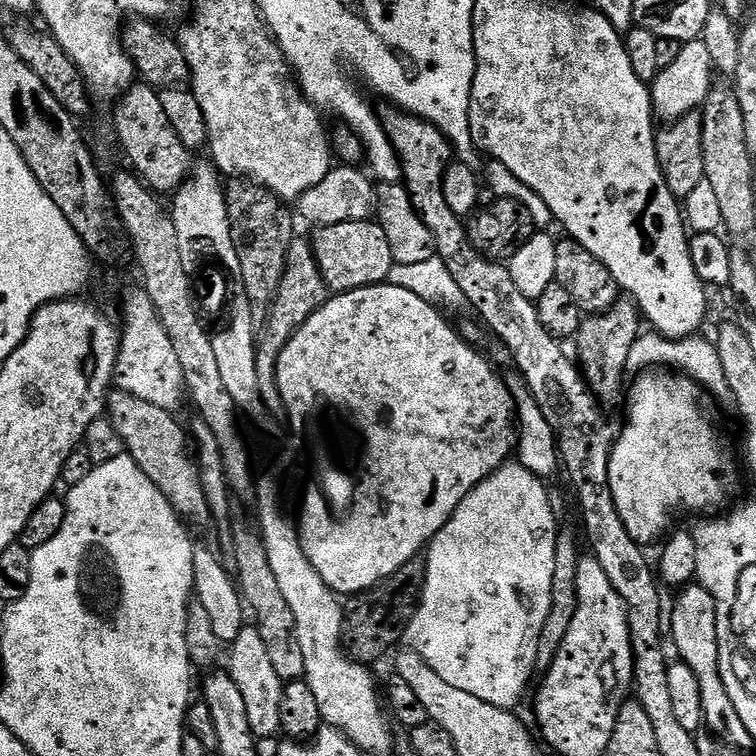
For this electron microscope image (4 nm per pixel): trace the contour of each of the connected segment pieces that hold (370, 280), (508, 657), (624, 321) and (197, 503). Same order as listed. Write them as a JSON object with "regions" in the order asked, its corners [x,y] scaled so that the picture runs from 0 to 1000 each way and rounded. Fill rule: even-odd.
{"regions":[[[[447,294],[442,299],[419,300],[418,312],[411,313],[413,328],[418,332],[418,344],[423,358],[440,388],[467,386],[475,381],[487,381],[492,376],[505,376],[513,369],[520,352],[516,315],[500,294]]],[[[673,611],[665,615],[648,632],[635,639],[623,653],[610,664],[606,675],[585,696],[585,701],[575,709],[563,730],[566,758],[561,766],[561,787],[556,791],[548,817],[542,823],[537,837],[538,845],[545,845],[544,856],[561,872],[571,886],[578,888],[585,898],[595,902],[604,913],[616,913],[616,918],[627,918],[627,923],[638,923],[638,929],[648,929],[648,934],[681,938],[683,930],[693,921],[698,903],[704,899],[704,889],[710,888],[709,872],[717,828],[722,828],[722,812],[728,812],[730,800],[730,782],[735,774],[735,677],[730,673],[730,661],[713,635],[710,626],[701,619],[692,619],[685,611]]],[[[821,394],[807,410],[792,415],[779,417],[770,426],[770,431],[759,446],[762,455],[761,475],[770,488],[778,512],[788,524],[788,530],[800,542],[815,540],[820,528],[827,528],[828,508],[825,513],[825,485],[836,471],[836,459],[847,444],[849,414],[840,397]]],[[[149,517],[140,530],[140,550],[149,563],[161,574],[168,602],[183,611],[183,616],[214,648],[214,653],[225,663],[239,684],[276,681],[274,656],[265,636],[265,622],[255,599],[249,599],[251,577],[246,566],[237,561],[229,546],[214,542],[214,537],[204,537],[204,532],[193,532],[171,519]]]]}

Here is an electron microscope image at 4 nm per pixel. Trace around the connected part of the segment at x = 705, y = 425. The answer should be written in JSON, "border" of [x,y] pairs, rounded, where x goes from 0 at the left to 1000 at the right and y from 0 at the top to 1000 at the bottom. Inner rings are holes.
{"border":[[[889,489],[862,491],[868,492],[857,492],[853,497],[844,499],[841,509],[839,509],[837,513],[835,509],[833,529],[836,524],[836,536],[831,540],[831,562],[828,562],[825,567],[823,565],[819,567],[817,575],[811,586],[810,604],[807,606],[807,632],[804,634],[804,642],[812,653],[812,669],[817,669],[817,680],[823,680],[823,690],[828,696],[833,712],[839,712],[848,722],[857,722],[861,714],[870,713],[869,716],[872,716],[874,710],[885,702],[884,692],[889,688],[889,677],[897,676],[898,672],[906,672],[910,677],[937,677],[931,680],[947,680],[954,676],[951,672],[955,671],[962,661],[968,660],[979,648],[978,627],[967,624],[967,622],[963,620],[968,614],[968,603],[958,594],[958,577],[952,573],[952,566],[947,562],[947,556],[942,552],[940,542],[931,536],[931,526],[934,528],[931,513],[919,505],[914,497],[906,495],[896,495]]]}

